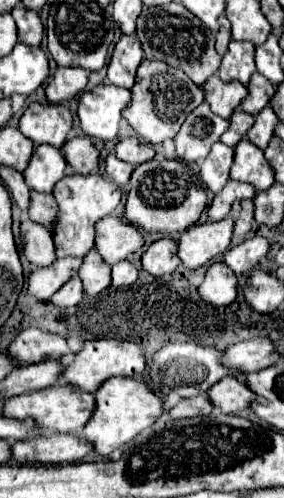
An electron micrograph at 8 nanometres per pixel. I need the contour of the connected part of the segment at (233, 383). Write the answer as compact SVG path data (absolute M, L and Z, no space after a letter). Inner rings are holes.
M224 377L208 389L208 399L222 413L240 413L258 397L236 377Z

